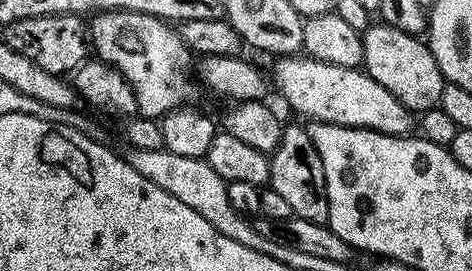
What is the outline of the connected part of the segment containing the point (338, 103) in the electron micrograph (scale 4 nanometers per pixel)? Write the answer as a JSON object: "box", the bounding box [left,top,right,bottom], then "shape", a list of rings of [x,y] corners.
{"box":[273,56,419,138],"shape":[[[286,56],[278,59],[273,68],[273,76],[282,94],[299,115],[306,116],[310,122],[341,120],[343,127],[364,124],[367,129],[381,132],[384,136],[400,138],[414,135],[413,127],[419,121],[418,117],[402,106],[380,79],[361,70],[338,68],[312,58],[301,59]]]}

